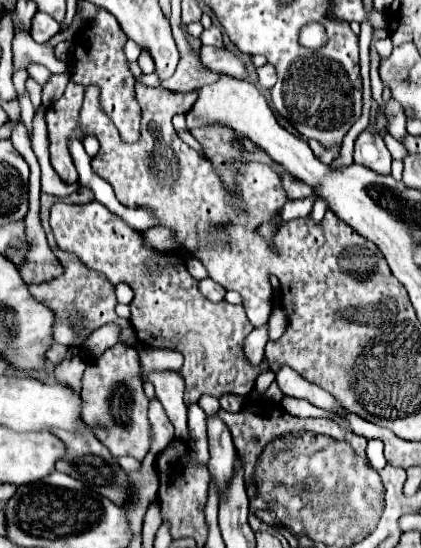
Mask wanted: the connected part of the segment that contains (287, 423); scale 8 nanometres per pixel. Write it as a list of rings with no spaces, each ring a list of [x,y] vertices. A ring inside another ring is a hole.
[[[263,399],[256,404],[245,405],[239,413],[229,413],[229,411],[219,411],[219,417],[223,419],[223,423],[229,427],[231,435],[233,435],[233,443],[235,443],[235,449],[241,461],[243,462],[244,479],[245,482],[252,480],[254,474],[255,463],[257,462],[257,455],[259,451],[275,437],[279,435],[285,435],[289,431],[315,431],[322,435],[330,435],[340,441],[349,443],[352,449],[359,454],[359,456],[366,458],[366,446],[367,440],[364,437],[349,433],[349,431],[343,431],[335,421],[331,419],[297,419],[293,415],[289,415],[279,403],[271,403],[267,399]]]

